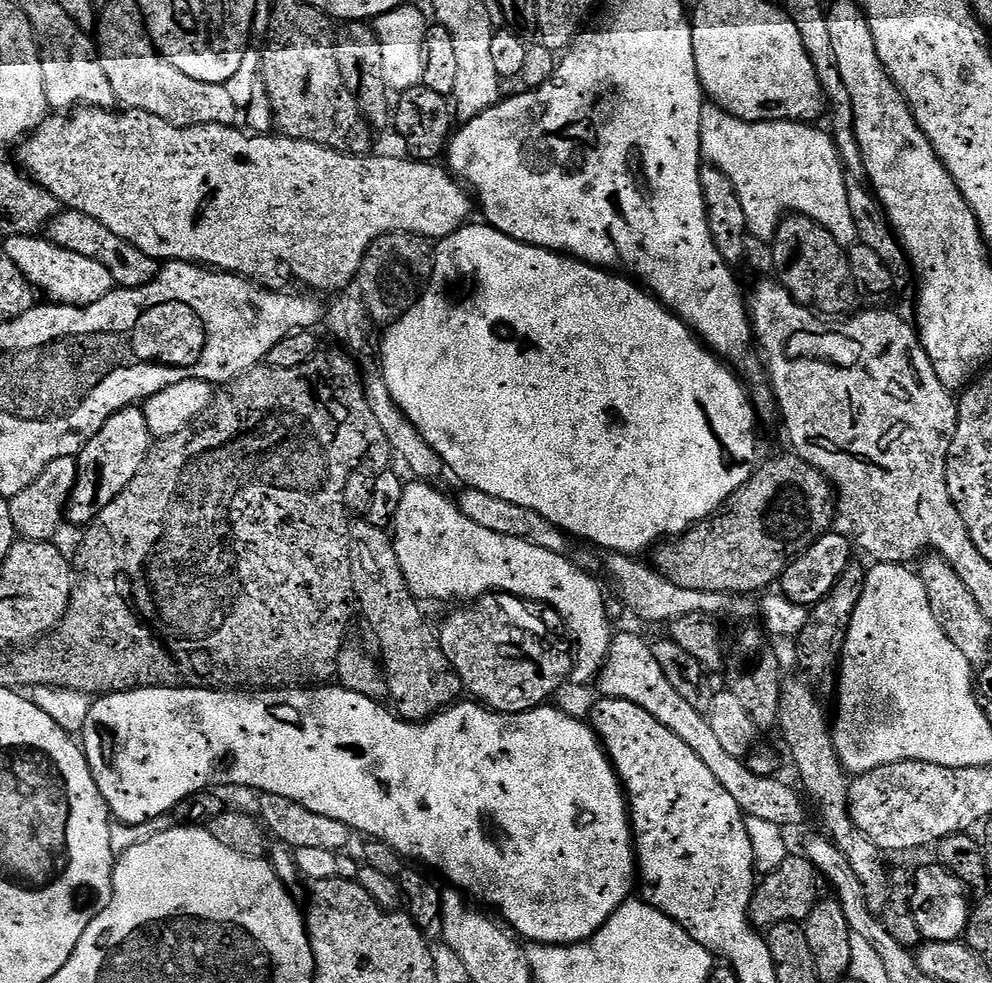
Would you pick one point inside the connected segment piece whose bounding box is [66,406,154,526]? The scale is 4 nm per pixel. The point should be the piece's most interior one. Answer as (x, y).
(109, 462)

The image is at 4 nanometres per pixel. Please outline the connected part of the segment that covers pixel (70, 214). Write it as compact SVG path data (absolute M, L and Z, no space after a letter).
M64 210L57 215L50 225L50 239L53 244L58 244L64 248L65 252L82 254L87 260L93 260L100 264L105 273L112 272L115 282L121 288L141 288L144 284L149 284L155 280L160 273L161 265L154 258L150 258L142 250L138 250L130 242L118 238L102 222L90 218L81 212Z

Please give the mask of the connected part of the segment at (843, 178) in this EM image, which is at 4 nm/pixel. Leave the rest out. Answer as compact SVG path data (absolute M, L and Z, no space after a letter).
M711 102L702 110L702 130L700 131L700 154L711 167L718 168L730 178L738 199L746 214L749 233L759 240L771 241L776 236L780 221L789 214L799 214L818 222L842 245L857 243L854 217L847 197L849 177L845 164L840 159L835 142L827 131L799 120L767 120L749 124L731 116L725 108Z

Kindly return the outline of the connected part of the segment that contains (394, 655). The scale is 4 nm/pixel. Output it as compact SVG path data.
M369 522L353 523L350 535L352 538L352 577L358 608L361 613L364 611L369 622L376 627L376 636L380 639L381 650L384 651L382 666L386 671L387 695L389 697L392 695L391 707L401 720L409 722L427 720L428 717L436 715L437 712L443 712L445 708L457 703L463 697L460 695L465 695L464 682L454 670L450 658L446 658L440 645L437 629L428 625L428 620L424 617L423 610L420 609L423 607L410 590L406 582L406 574L402 574L402 566L398 566L398 554L393 537L385 529L376 528Z

